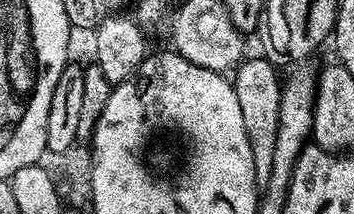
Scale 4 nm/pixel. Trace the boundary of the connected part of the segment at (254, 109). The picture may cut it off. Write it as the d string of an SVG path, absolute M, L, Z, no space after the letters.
M265 58L243 59L233 71L232 83L236 99L240 102L240 115L244 118L244 130L248 130L248 146L252 146L252 166L256 170L259 187L265 187L272 174L272 153L276 151L276 130L280 126L280 98L282 85L274 77L275 65Z

